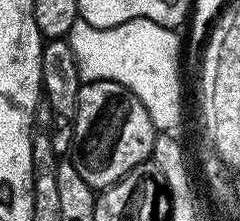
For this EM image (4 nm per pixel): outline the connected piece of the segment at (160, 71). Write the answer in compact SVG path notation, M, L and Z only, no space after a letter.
M134 19L109 29L99 29L90 23L77 20L68 32L67 40L74 51L81 82L113 81L130 90L146 107L157 131L175 130L184 113L184 97L180 94L180 37L176 29L154 23L150 19Z

